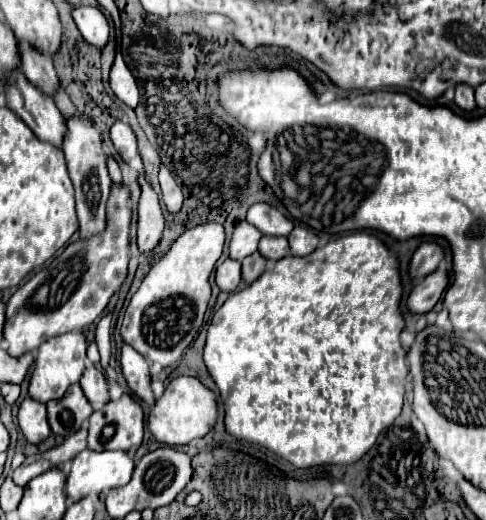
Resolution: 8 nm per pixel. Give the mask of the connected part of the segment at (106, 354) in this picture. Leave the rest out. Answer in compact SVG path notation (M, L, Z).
M112 313L103 317L97 325L95 340L100 353L100 366L104 371L109 368L111 358L110 330Z

